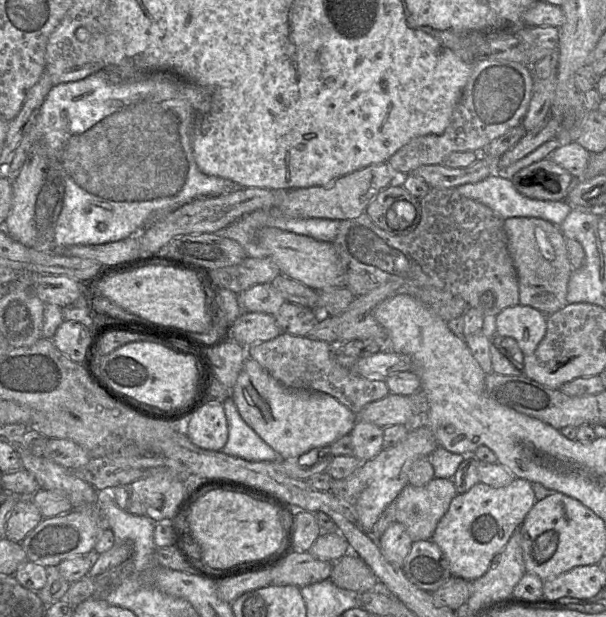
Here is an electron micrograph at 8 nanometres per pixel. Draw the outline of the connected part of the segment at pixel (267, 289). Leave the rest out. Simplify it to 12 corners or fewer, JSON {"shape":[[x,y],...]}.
{"shape":[[271,283],[238,295],[243,312],[274,315],[286,300]]}

